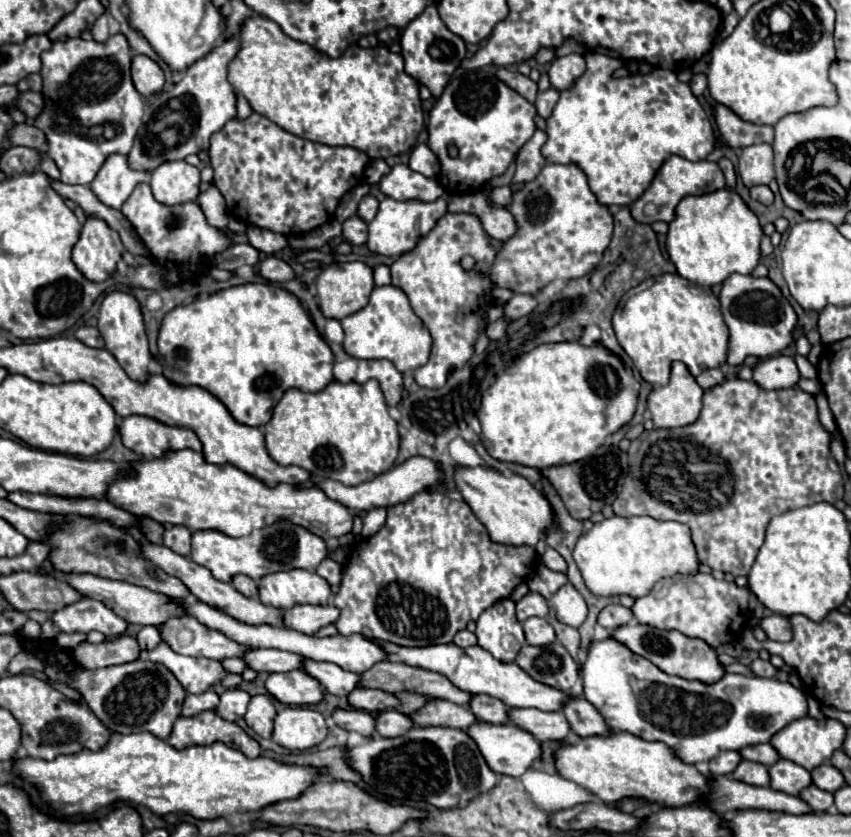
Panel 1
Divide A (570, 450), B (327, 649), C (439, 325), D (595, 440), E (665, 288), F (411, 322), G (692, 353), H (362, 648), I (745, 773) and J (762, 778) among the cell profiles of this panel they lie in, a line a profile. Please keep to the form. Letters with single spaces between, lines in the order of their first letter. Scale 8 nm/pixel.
A D
B H
C
E G
F
I J

